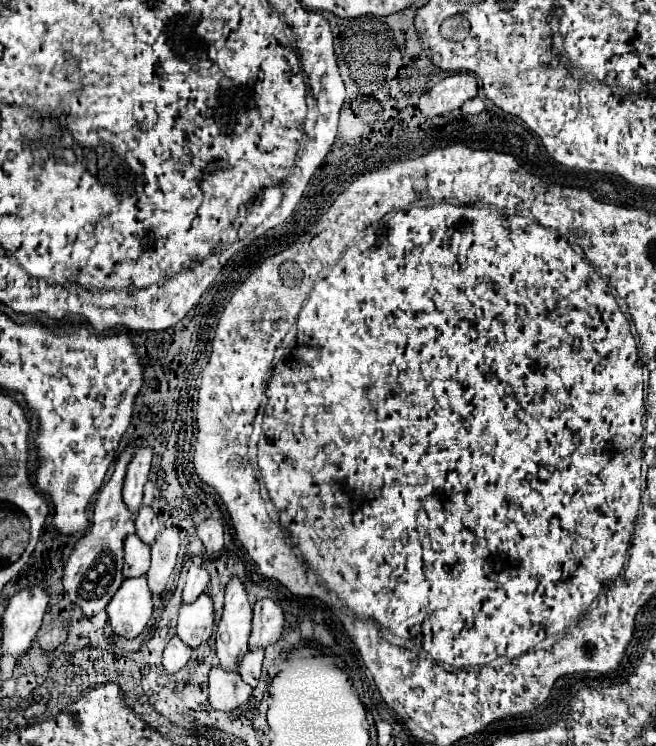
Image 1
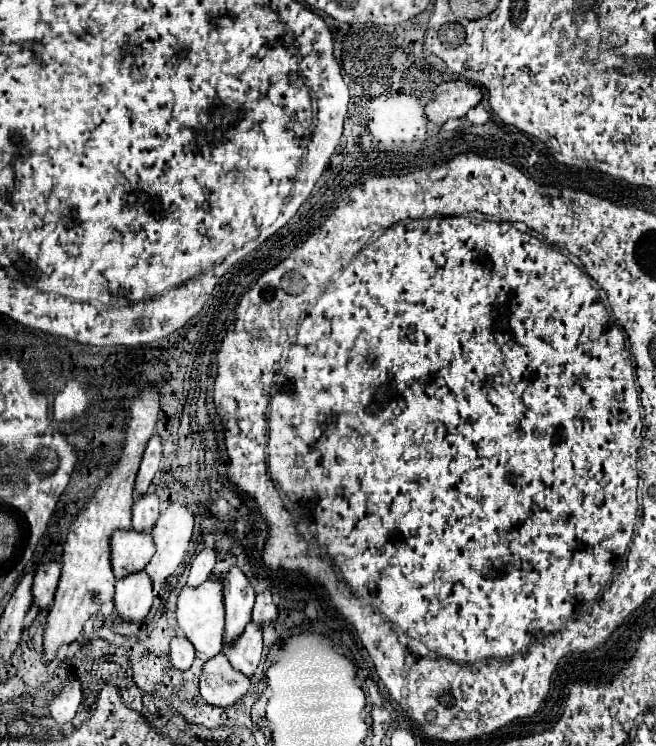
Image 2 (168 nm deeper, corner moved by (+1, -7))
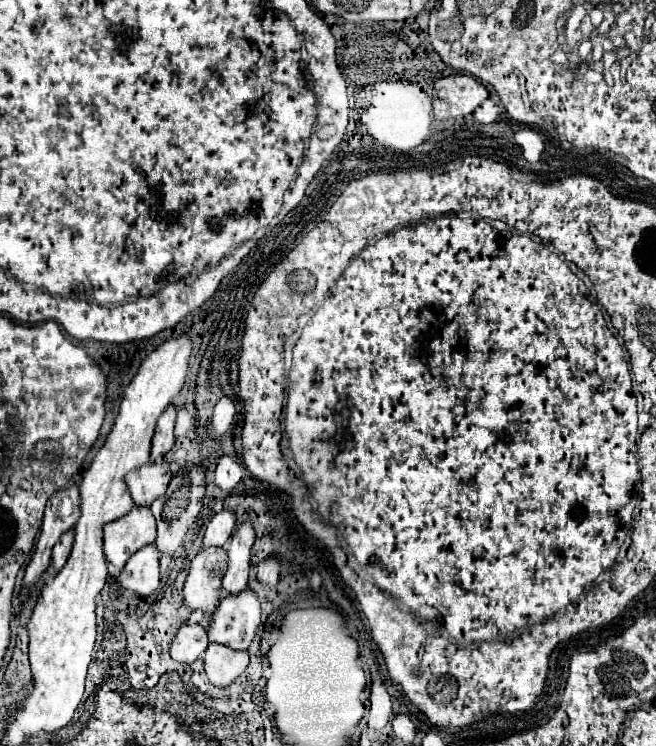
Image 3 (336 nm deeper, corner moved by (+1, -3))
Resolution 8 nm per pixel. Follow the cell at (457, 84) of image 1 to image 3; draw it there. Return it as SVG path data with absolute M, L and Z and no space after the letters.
M450 74L434 84L434 116L436 120L464 118L472 114L486 98L488 90L476 78L466 74Z

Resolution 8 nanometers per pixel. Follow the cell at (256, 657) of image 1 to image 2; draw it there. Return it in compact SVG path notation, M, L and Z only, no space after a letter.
M250 622L248 628L244 628L242 636L238 636L238 640L230 646L224 644L222 648L224 656L230 660L232 668L236 668L238 672L252 676L260 656L262 656L262 630L258 624Z

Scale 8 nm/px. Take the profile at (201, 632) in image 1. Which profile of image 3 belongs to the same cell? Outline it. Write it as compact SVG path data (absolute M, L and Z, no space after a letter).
M204 548L198 552L198 556L192 560L192 566L190 566L190 572L188 572L188 578L184 582L184 604L190 612L200 612L202 614L202 620L198 622L206 632L210 632L210 626L212 626L212 618L222 602L222 578L226 574L226 562L228 562L228 556L222 548Z

